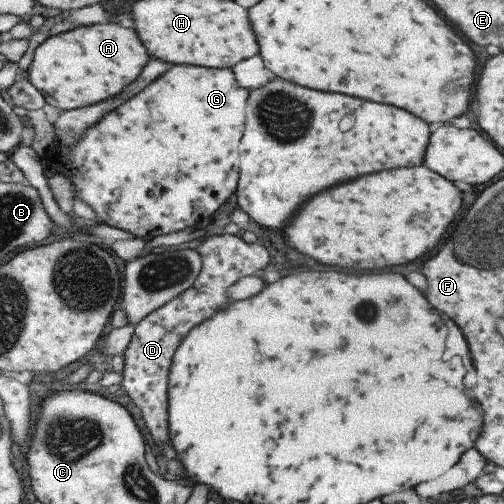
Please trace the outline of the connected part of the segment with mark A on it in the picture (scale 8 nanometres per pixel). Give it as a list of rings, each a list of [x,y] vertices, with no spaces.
[[[111,23],[79,27],[58,36],[49,36],[44,40],[34,52],[33,60],[27,70],[27,78],[45,96],[47,104],[61,111],[91,107],[103,100],[115,98],[126,91],[129,84],[134,84],[135,80],[142,76],[147,62],[151,60],[145,46],[139,38],[139,33],[132,28]]]

